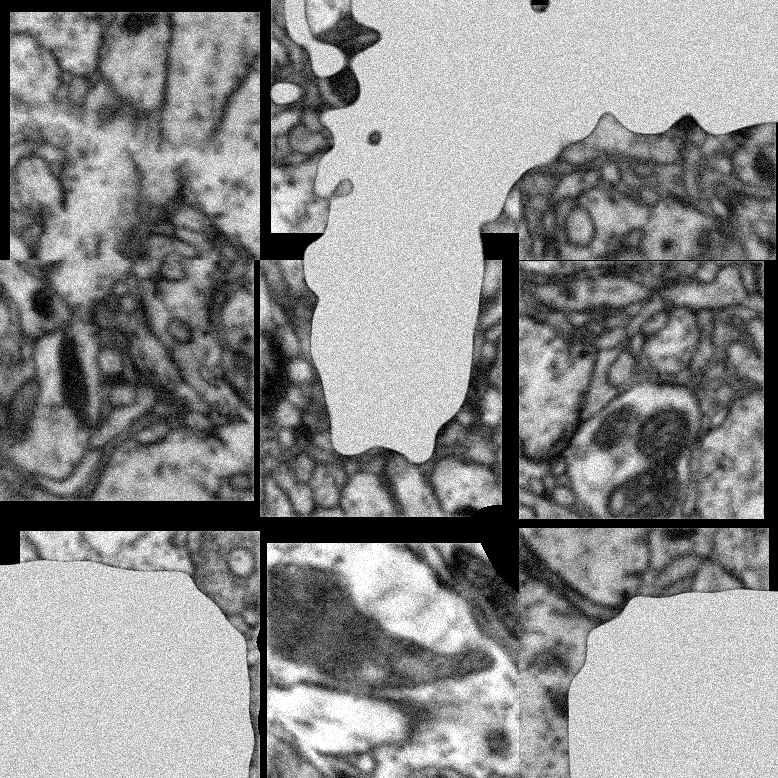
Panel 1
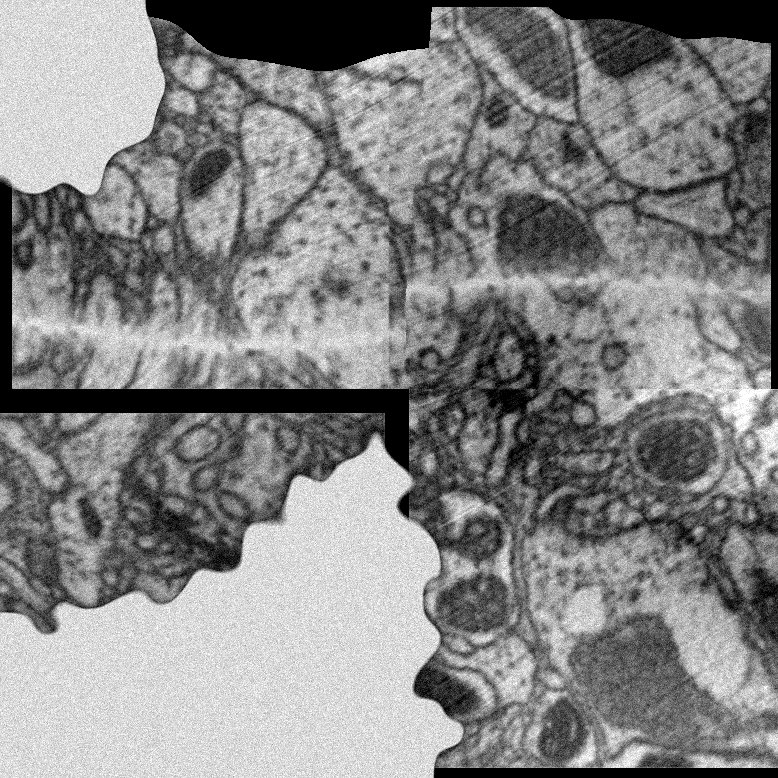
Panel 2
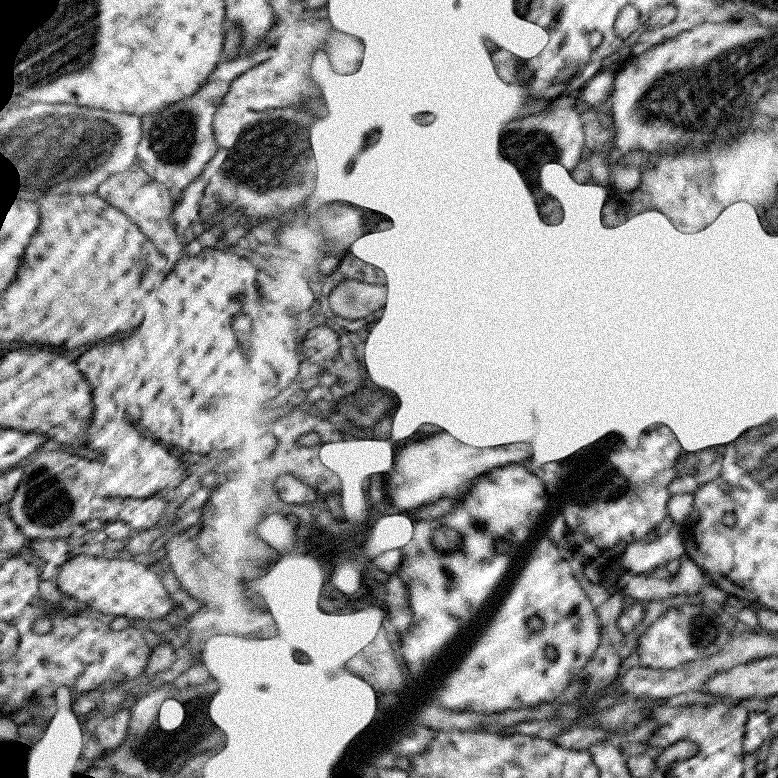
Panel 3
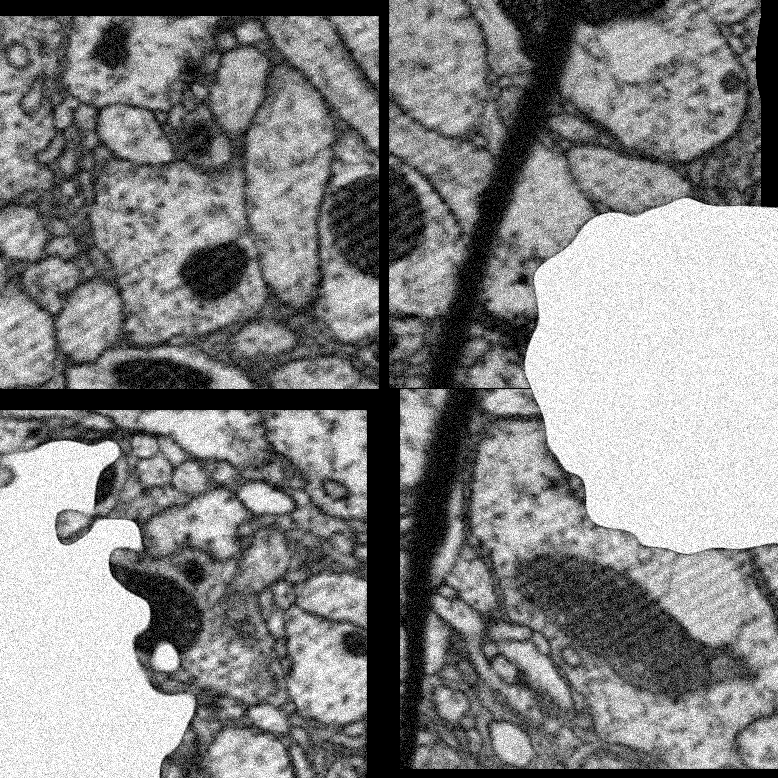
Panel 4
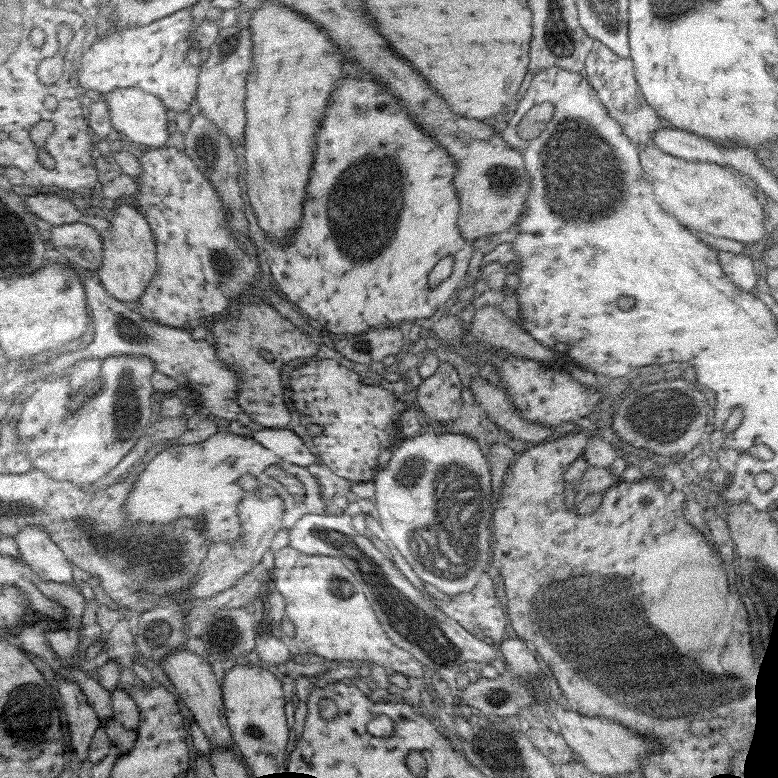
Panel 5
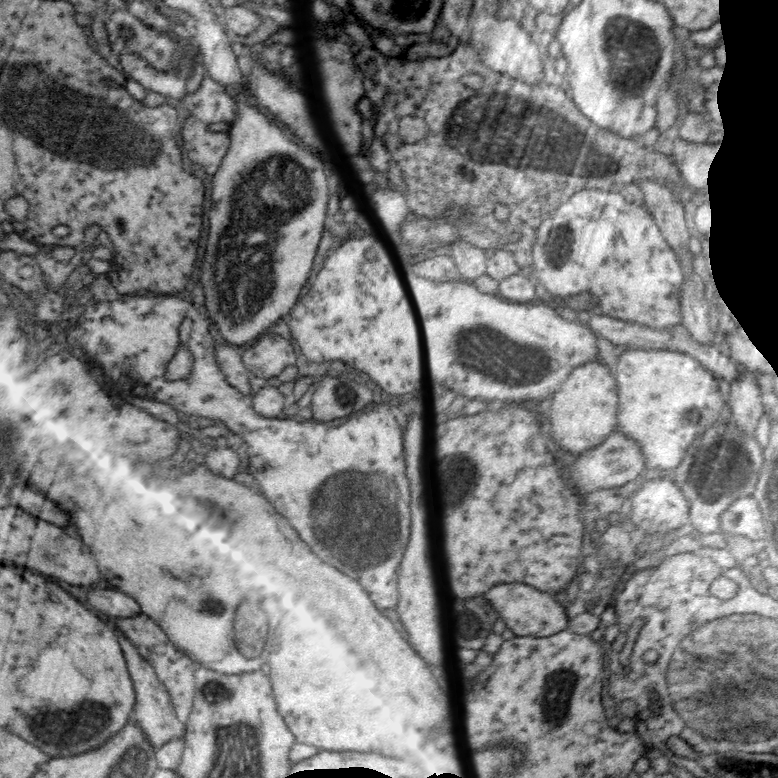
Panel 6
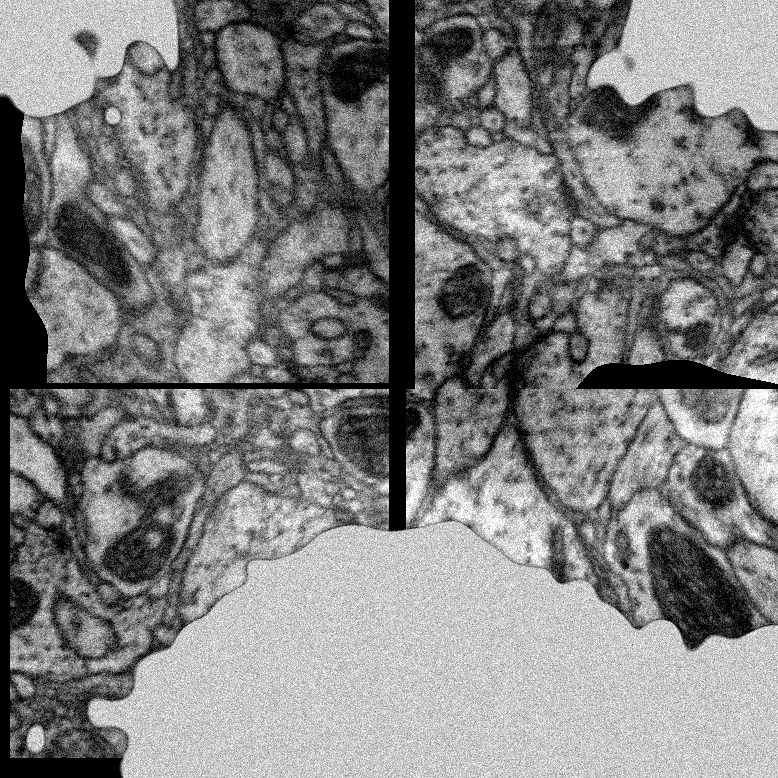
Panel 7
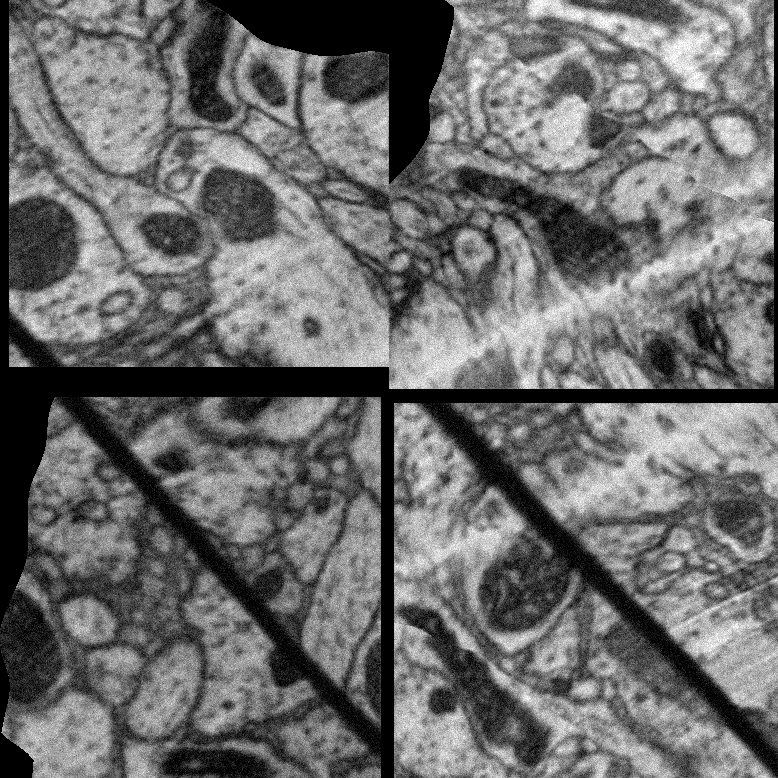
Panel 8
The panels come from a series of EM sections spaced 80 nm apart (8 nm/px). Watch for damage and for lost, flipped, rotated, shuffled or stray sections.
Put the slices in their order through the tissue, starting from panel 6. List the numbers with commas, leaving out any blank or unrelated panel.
6, 4, 8, 5, 1, 2, 7, 3

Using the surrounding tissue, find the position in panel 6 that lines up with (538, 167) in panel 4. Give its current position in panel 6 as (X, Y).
(129, 563)

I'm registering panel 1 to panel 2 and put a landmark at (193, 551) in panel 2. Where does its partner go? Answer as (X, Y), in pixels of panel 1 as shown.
(168, 412)

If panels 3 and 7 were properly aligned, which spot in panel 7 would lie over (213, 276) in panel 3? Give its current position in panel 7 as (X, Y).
(570, 569)

